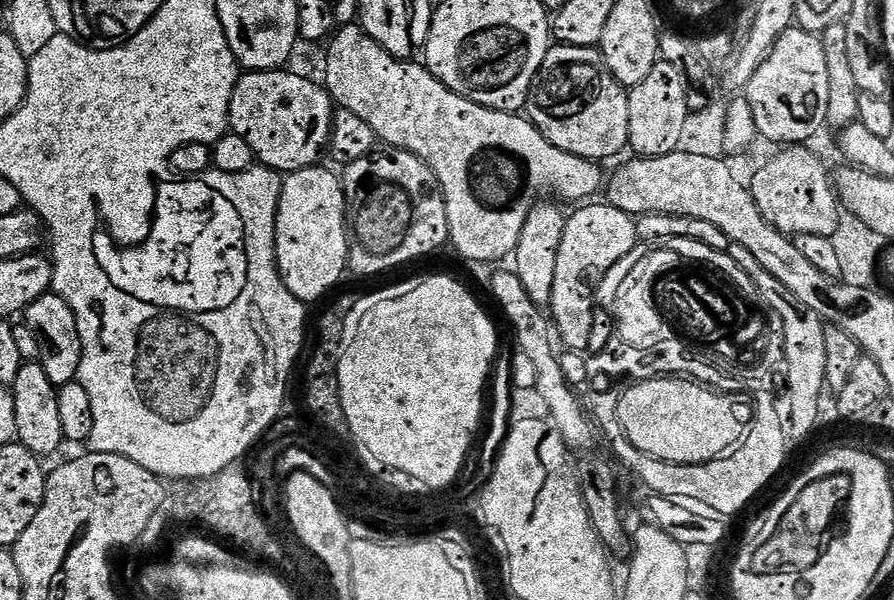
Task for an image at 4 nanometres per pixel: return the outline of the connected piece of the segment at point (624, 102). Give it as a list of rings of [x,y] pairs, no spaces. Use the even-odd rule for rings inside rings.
[[[557,43],[549,47],[546,58],[534,78],[528,95],[526,116],[551,144],[558,146],[558,150],[580,156],[584,160],[605,162],[604,160],[628,148],[628,135],[630,134],[628,93],[629,89],[619,84],[614,74],[610,74],[599,47],[583,48]]]

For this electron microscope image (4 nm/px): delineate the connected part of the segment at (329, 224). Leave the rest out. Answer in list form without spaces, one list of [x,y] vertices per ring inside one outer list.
[[[325,166],[303,168],[289,172],[280,185],[280,201],[276,215],[276,268],[280,271],[282,282],[294,298],[305,302],[320,300],[340,279],[348,268],[348,245],[350,233],[346,223],[344,207],[344,186],[339,175],[336,176]]]

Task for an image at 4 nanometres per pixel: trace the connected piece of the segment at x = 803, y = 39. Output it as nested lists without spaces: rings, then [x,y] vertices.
[[[799,26],[785,30],[749,82],[746,97],[752,104],[757,130],[763,139],[773,140],[779,146],[800,146],[805,142],[812,142],[808,140],[814,139],[826,128],[830,106],[830,66],[823,39],[817,33],[807,32]]]

